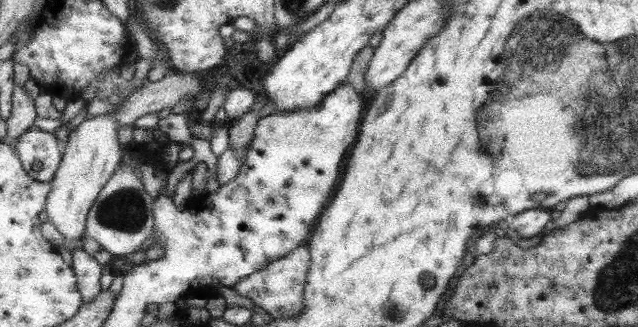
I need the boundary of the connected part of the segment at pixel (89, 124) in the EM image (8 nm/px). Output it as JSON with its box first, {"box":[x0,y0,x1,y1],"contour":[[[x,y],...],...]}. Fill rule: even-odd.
{"box":[46,114,124,248],"contour":[[[99,114],[90,119],[85,119],[76,129],[71,131],[67,144],[63,146],[64,156],[60,168],[51,182],[53,190],[48,197],[46,213],[47,219],[65,237],[66,244],[73,248],[81,246],[80,242],[85,237],[90,209],[95,205],[101,191],[105,189],[105,185],[108,185],[122,163],[123,153],[121,151],[123,151],[124,146],[119,143],[119,128],[121,127],[122,125],[114,118],[113,114]]]}

